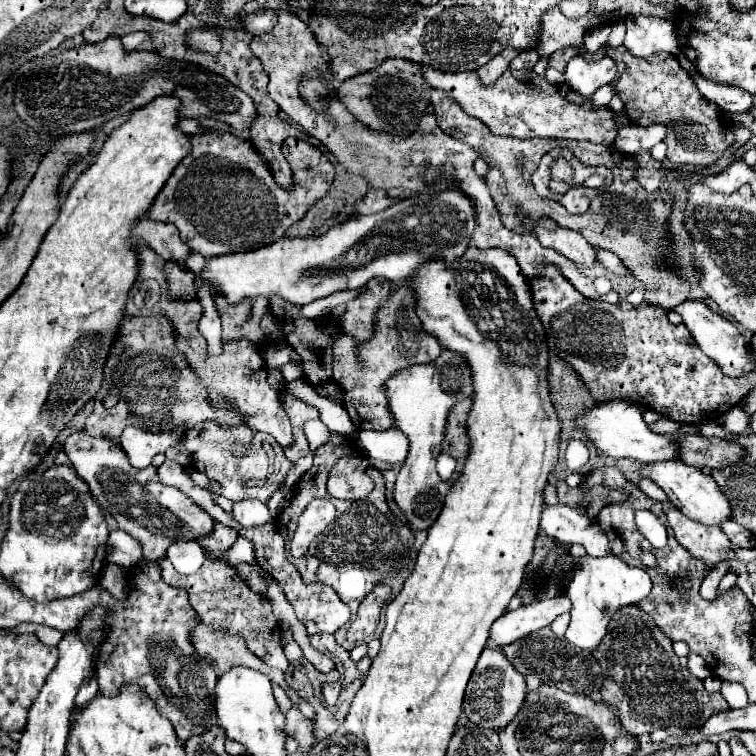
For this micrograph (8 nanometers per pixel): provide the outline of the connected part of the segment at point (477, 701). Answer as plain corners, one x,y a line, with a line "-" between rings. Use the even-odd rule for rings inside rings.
485,646
465,690
465,714
471,722
479,726
503,728
513,720
513,716
521,708
525,694
527,694
527,686
525,686
523,674
511,668
511,662
503,656
499,648

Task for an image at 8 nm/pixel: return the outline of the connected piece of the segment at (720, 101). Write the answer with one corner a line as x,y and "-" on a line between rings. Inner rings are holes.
695,72
695,84
707,100
715,102
725,112
745,112
753,108
753,96
743,92
741,88
727,86
727,84
715,84
711,80
705,80
699,72

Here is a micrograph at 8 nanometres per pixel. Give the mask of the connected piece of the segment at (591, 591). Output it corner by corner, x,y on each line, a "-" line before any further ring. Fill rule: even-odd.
569,554
561,566
563,574
567,576
567,596
573,602
571,610
571,624
565,632
565,638
583,648
583,650
593,650
599,646
601,638
607,632
607,624
611,616
615,614
617,608
635,604
637,600
645,598
651,590
651,580
647,572
639,568
629,568
625,562
615,562
615,556
573,556

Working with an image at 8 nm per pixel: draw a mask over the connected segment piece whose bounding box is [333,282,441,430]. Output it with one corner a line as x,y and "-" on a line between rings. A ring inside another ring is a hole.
403,282
391,296
383,308
377,308
375,328
371,340
359,342
351,334
343,332
333,344
333,380
343,390
343,406
349,412
353,424
361,430
387,430
391,426
391,412
387,410
385,398
385,380
401,368
419,362
431,362
441,354
441,344
431,334
423,332
421,320
415,312
417,300
415,290
-
357,346
357,350
353,350

